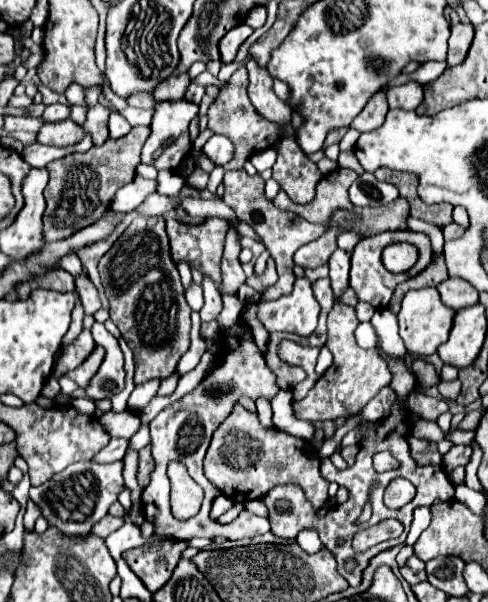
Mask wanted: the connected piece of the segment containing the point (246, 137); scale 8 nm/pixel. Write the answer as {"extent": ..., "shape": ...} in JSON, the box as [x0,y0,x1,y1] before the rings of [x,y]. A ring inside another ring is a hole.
{"extent":[208,68,280,170],"shape":[[[238,68],[232,78],[220,88],[218,98],[210,104],[208,108],[208,128],[214,130],[216,134],[224,134],[232,140],[234,144],[234,158],[224,166],[224,170],[236,170],[242,168],[244,160],[260,150],[266,150],[270,146],[274,146],[280,138],[280,130],[276,124],[270,124],[266,118],[262,118],[256,108],[252,106],[248,94],[246,94],[246,86],[248,86],[248,72],[246,68]]]}

